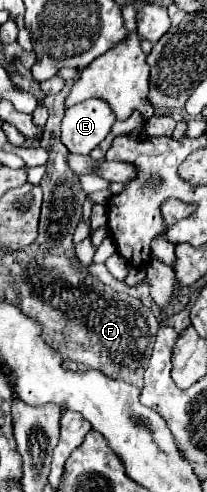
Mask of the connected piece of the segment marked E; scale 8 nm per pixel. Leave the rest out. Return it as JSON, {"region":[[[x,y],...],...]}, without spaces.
{"region":[[[87,99],[65,111],[61,123],[61,141],[71,153],[89,155],[111,131],[115,115],[101,99]]]}

